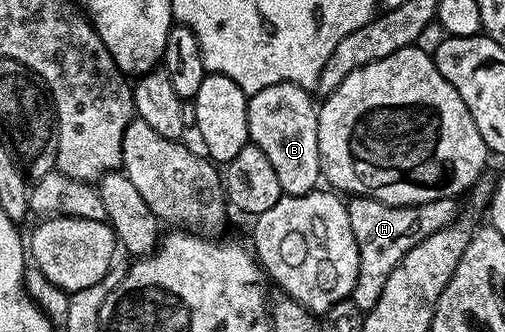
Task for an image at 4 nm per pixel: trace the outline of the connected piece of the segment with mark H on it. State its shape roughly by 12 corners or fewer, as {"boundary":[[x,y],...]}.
{"boundary":[[352,195],[359,273],[349,299],[377,306],[413,246],[456,223],[452,198],[393,206]]}

